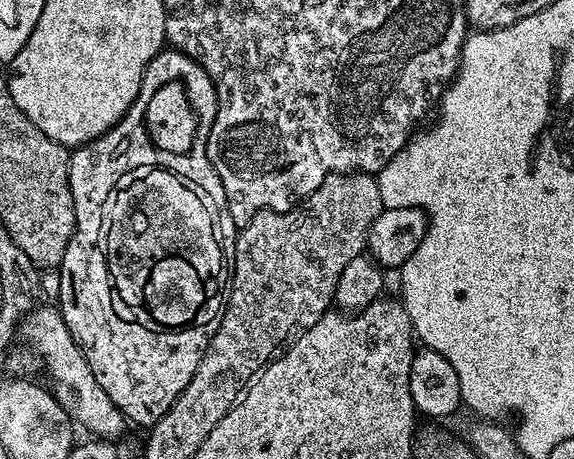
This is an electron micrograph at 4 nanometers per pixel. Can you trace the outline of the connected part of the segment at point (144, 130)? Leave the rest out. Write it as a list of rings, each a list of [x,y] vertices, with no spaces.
[[[163,49],[147,65],[139,93],[124,117],[97,139],[72,148],[69,157],[69,188],[77,228],[73,230],[71,241],[61,258],[61,284],[57,287],[57,295],[61,298],[59,310],[67,329],[71,329],[71,337],[79,345],[83,357],[87,357],[87,365],[91,365],[91,373],[95,373],[95,381],[103,393],[111,397],[111,401],[125,414],[130,424],[138,423],[142,429],[148,429],[159,422],[167,409],[175,405],[183,389],[187,389],[191,377],[195,377],[195,369],[199,369],[199,361],[221,324],[221,313],[225,309],[227,292],[231,286],[226,248],[231,241],[236,240],[238,228],[225,204],[223,181],[219,181],[219,173],[215,173],[205,148],[216,112],[217,90],[208,73],[194,59],[185,56],[184,50]]]

